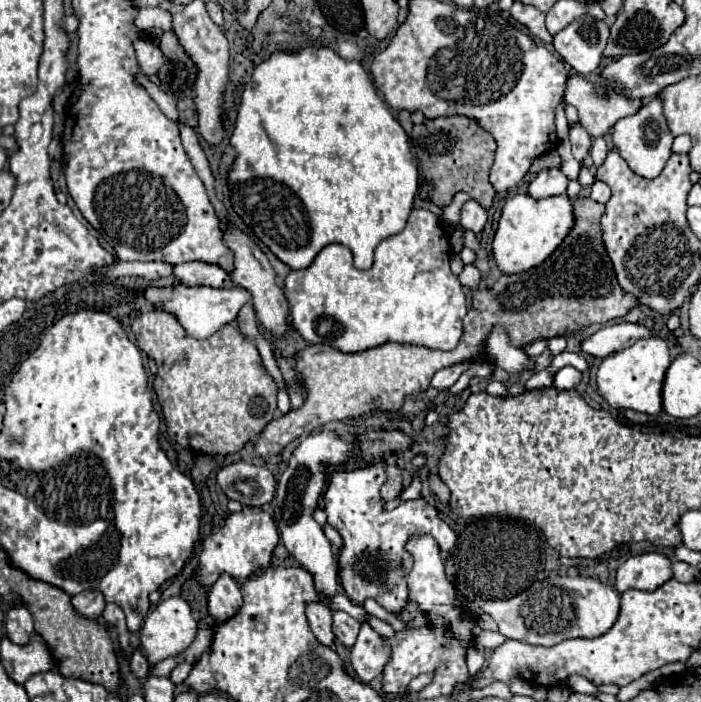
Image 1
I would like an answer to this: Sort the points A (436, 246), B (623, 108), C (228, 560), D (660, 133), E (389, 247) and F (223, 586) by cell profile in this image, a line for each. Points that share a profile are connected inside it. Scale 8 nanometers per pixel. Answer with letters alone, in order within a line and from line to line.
A E
B
C
D
F

